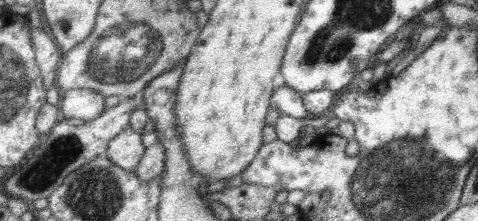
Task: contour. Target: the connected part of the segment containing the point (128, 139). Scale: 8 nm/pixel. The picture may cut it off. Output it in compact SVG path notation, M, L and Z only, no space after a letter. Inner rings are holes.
M128 127L118 132L116 137L108 142L104 156L121 170L133 171L144 152L141 136Z

